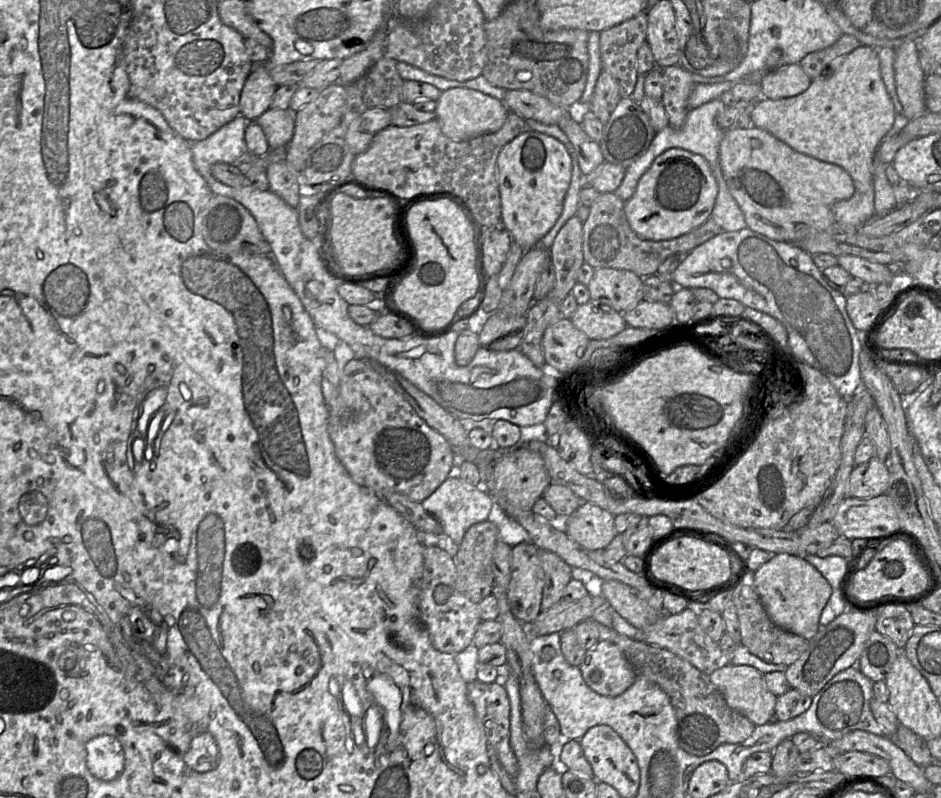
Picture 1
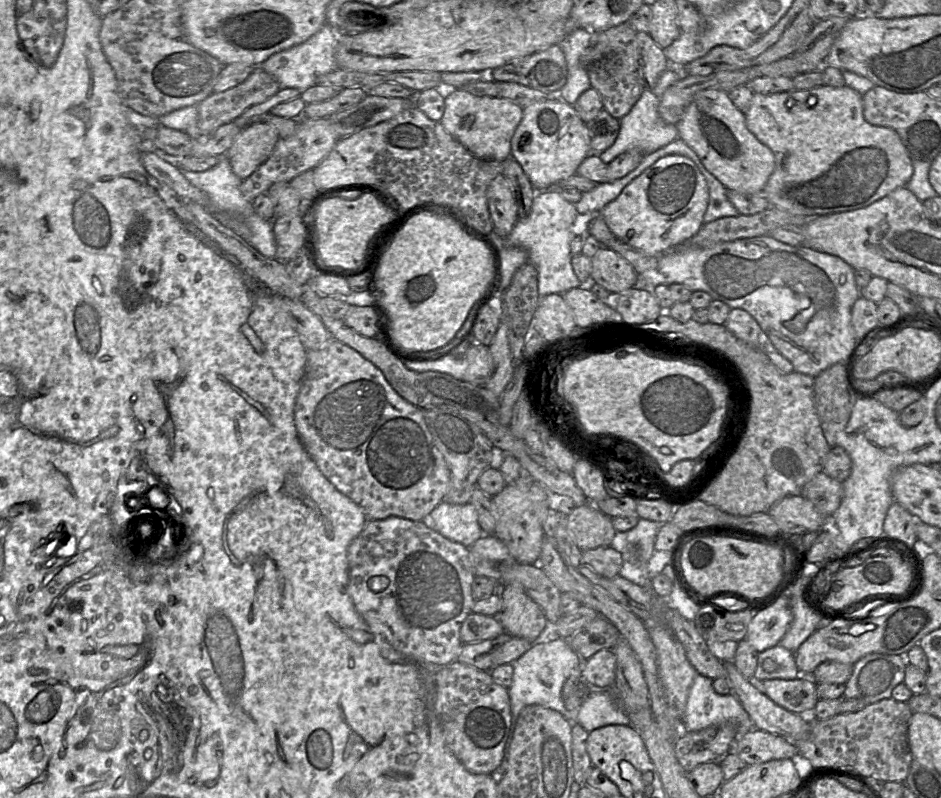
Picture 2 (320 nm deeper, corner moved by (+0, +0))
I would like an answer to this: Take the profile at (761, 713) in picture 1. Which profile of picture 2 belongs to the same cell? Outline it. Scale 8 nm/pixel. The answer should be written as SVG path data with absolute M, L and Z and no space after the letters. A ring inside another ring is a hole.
M811 676L793 680L769 679L762 682L762 692L786 710L807 715L818 701L816 684Z

